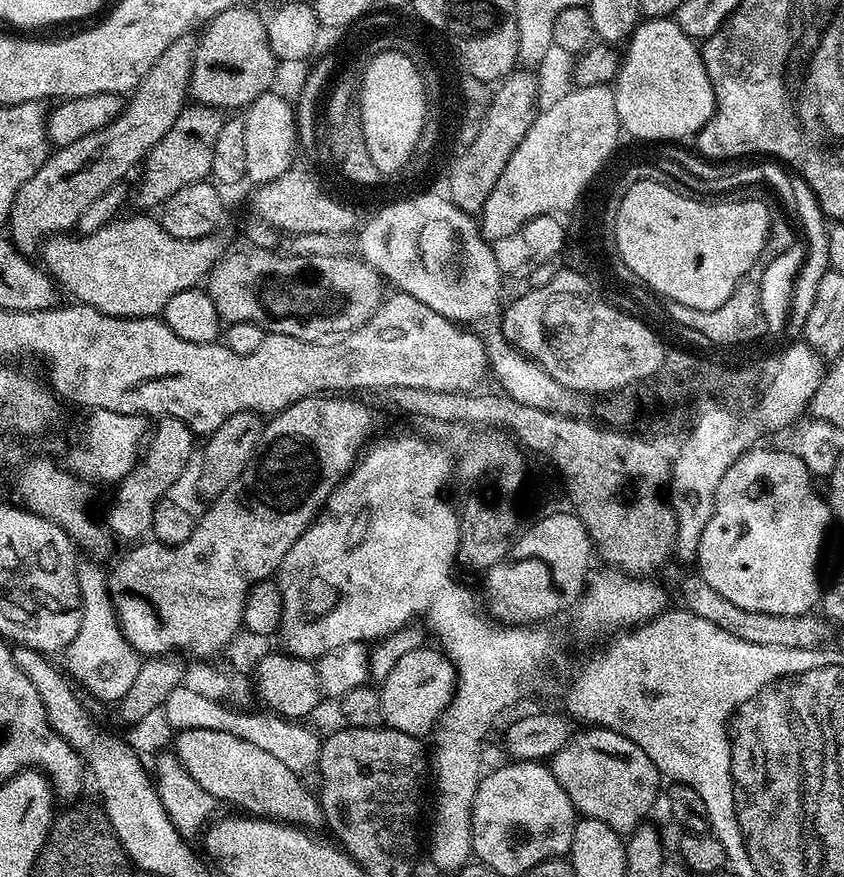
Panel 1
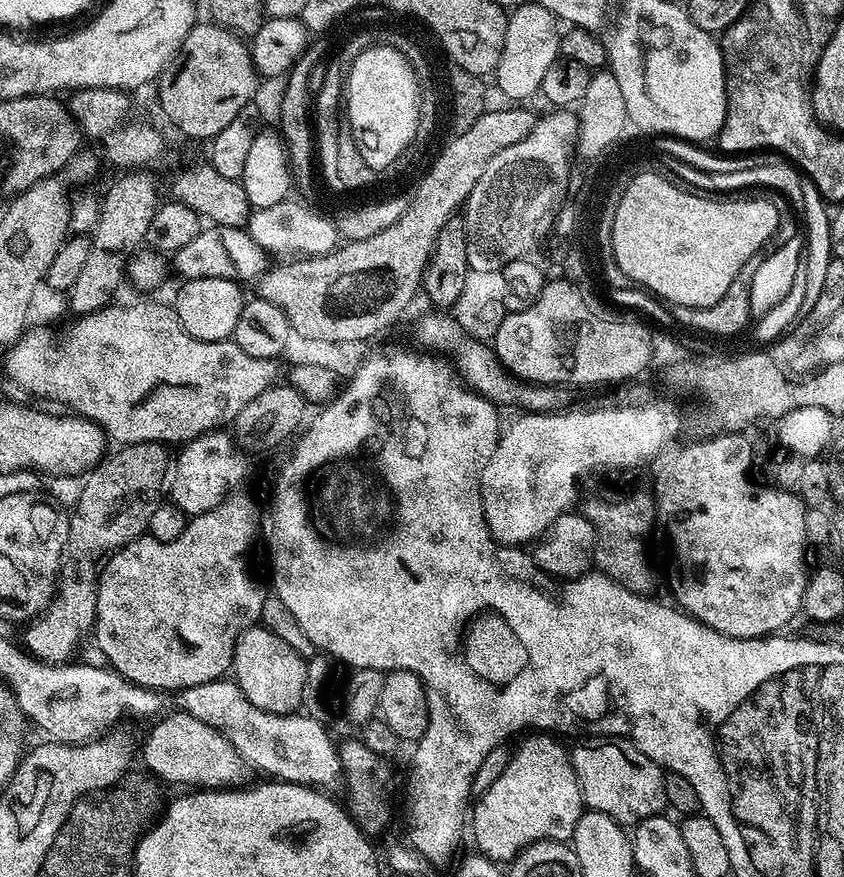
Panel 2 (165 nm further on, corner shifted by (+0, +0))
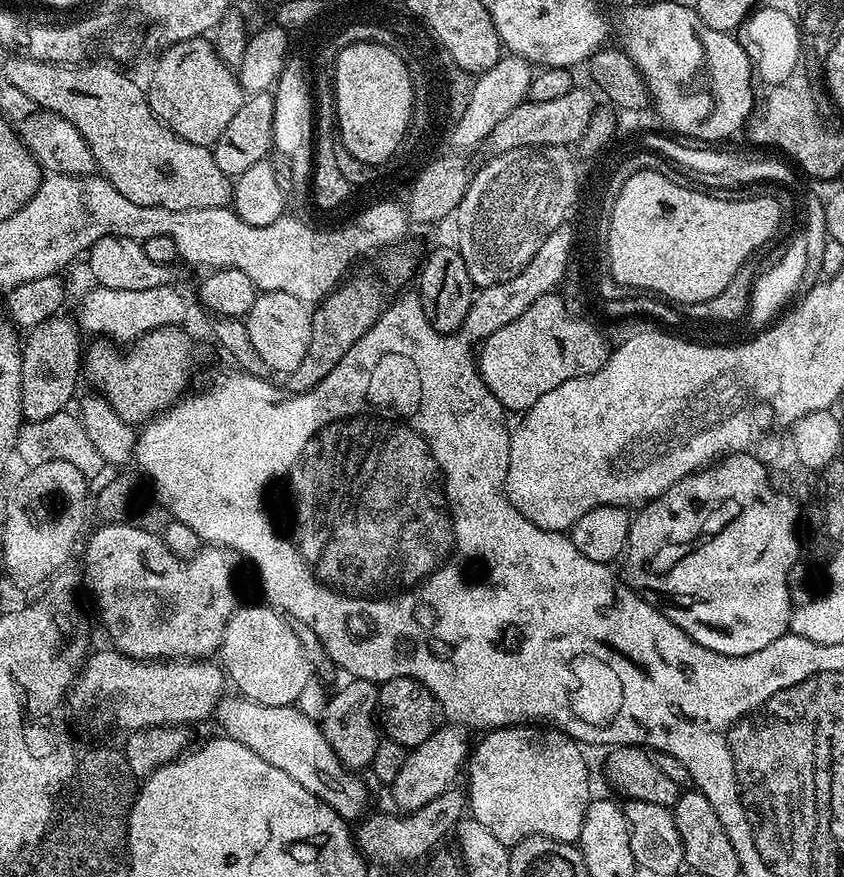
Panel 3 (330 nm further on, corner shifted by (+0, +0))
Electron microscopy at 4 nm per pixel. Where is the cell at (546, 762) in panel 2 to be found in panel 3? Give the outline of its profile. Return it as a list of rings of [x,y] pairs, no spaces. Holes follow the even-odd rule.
[[[513,726],[510,728],[493,728],[479,737],[480,745],[473,747],[470,752],[470,759],[466,764],[466,776],[468,772],[469,784],[466,784],[468,802],[470,805],[471,819],[482,822],[498,842],[505,846],[511,846],[525,840],[528,836],[548,836],[552,840],[560,840],[563,844],[576,844],[582,834],[582,822],[589,804],[594,799],[592,784],[588,781],[588,760],[584,757],[585,749],[577,741],[571,740],[565,732],[559,732],[556,728],[547,726]]]

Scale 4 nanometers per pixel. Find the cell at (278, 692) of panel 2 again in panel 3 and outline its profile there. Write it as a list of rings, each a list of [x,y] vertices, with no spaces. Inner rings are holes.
[[[260,604],[249,608],[240,606],[232,613],[224,641],[220,643],[219,663],[231,687],[233,684],[241,697],[262,706],[295,705],[306,682],[314,679],[312,664],[306,658],[306,650],[302,650],[302,642],[294,635],[291,623],[277,609]]]

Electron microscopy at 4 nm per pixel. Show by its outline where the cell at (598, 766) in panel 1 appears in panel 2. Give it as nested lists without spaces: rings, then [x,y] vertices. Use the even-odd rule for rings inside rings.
[[[615,736],[584,738],[580,742],[576,749],[571,749],[570,755],[582,798],[591,811],[606,814],[625,826],[635,826],[665,811],[668,802],[664,789],[665,769],[646,758],[636,744]]]

